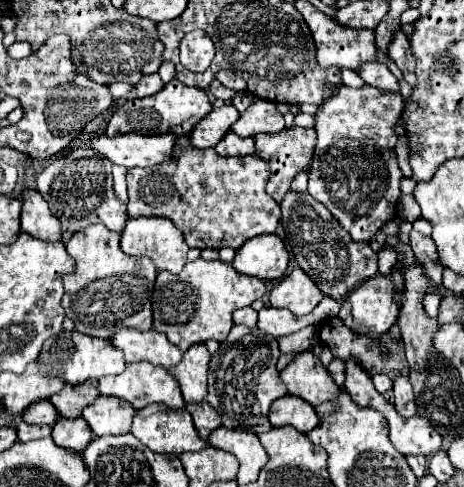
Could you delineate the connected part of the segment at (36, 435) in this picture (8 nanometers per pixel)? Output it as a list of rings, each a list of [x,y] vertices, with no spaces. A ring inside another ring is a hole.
[[[19,423],[17,425],[19,431],[19,441],[33,441],[33,439],[41,439],[51,435],[51,427],[47,425],[29,425],[29,423]]]

